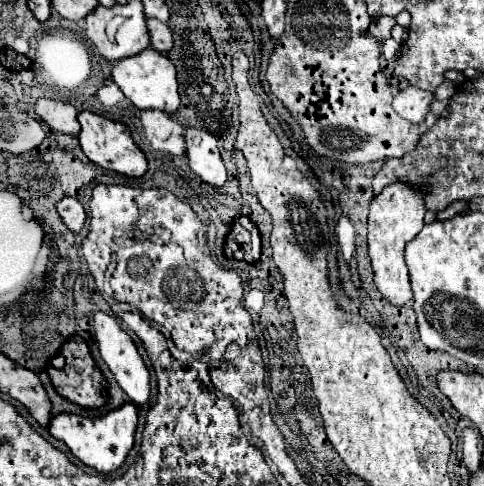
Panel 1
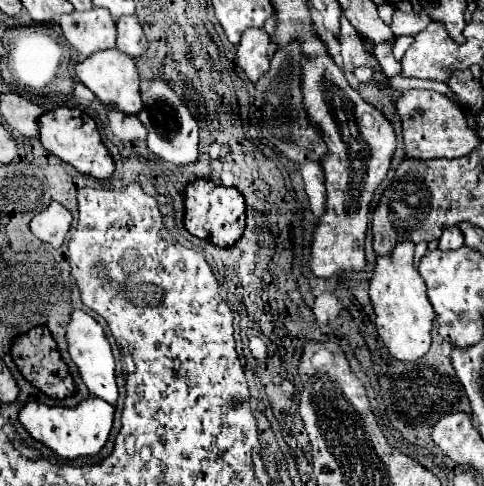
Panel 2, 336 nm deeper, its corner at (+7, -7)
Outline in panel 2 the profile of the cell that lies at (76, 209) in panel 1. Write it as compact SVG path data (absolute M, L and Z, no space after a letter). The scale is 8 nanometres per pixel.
M51 202L41 214L31 220L29 226L39 240L51 244L53 248L59 248L65 242L71 226L71 212L59 202Z

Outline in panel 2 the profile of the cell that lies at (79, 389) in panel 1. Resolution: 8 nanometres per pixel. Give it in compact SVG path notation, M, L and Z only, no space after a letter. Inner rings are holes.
M37 326L33 328L31 332L19 336L13 340L13 346L11 346L11 354L13 354L13 362L17 364L19 372L37 388L41 390L43 394L47 394L49 398L67 398L67 396L73 396L77 394L77 386L69 374L69 368L67 364L63 362L61 354L57 352L57 344L49 332L47 326ZM55 372L59 376L55 376Z

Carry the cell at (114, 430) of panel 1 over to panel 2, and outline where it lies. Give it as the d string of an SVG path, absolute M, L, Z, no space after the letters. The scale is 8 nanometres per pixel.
M87 398L75 408L59 408L59 406L45 406L41 402L29 402L19 412L21 424L27 432L51 448L55 454L63 458L81 458L81 456L95 456L105 446L111 426L113 426L115 406L107 404L101 398Z

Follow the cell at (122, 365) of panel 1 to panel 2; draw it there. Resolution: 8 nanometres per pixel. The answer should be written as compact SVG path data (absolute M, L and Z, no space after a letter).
M75 310L71 314L71 322L67 326L67 342L69 342L69 354L71 354L73 362L79 366L79 374L81 374L83 382L87 384L89 392L109 404L117 404L119 388L117 388L117 380L115 380L115 358L113 358L111 344L105 336L103 326L87 312Z

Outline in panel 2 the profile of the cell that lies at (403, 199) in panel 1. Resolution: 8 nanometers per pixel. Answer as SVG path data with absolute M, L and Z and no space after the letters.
M409 240L395 244L389 256L377 254L373 278L369 282L369 296L377 314L375 320L377 332L389 354L403 362L419 360L421 356L427 354L431 346L431 328L435 318L435 312L425 294L425 282L415 270L413 254L415 254L415 244L409 244Z

